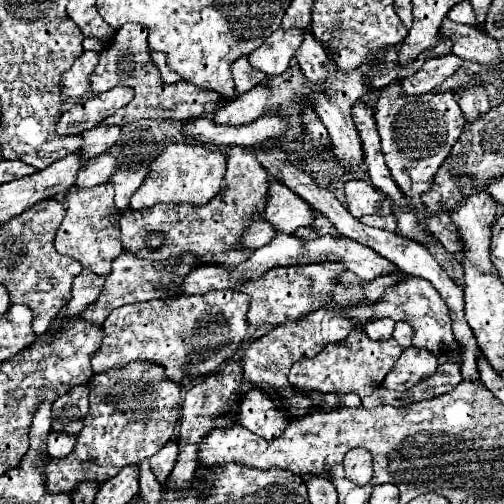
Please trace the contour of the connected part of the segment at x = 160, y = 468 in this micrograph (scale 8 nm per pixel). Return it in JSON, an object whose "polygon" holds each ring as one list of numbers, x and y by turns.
{"polygon":[[168,442,160,452,156,452,152,458,150,458,150,464,152,464,152,472,156,476,156,480,160,484,164,484,176,464,176,458,178,458,178,444,176,442]]}

